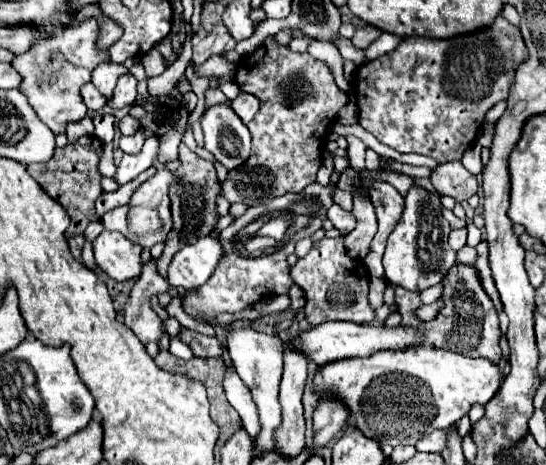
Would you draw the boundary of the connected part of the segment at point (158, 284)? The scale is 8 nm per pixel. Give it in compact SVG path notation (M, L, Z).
M151 258L143 264L141 276L135 282L131 296L125 304L125 326L143 342L159 342L167 332L163 320L153 308L153 296L167 294L171 284L159 274L157 258Z

